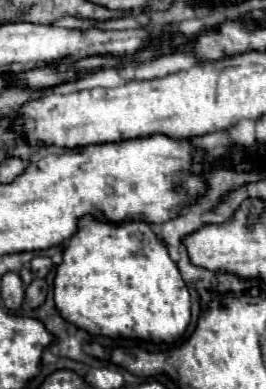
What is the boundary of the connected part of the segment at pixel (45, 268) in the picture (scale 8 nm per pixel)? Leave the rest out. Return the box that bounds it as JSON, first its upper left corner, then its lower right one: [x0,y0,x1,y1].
[31,256,53,278]

